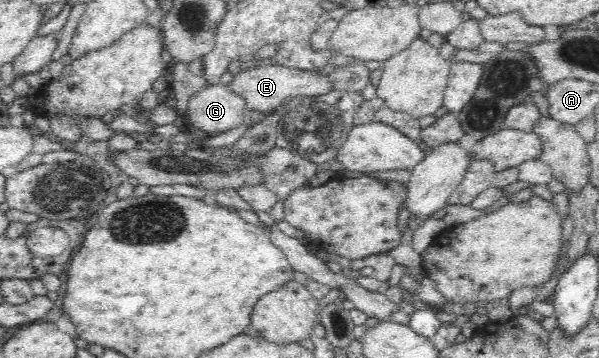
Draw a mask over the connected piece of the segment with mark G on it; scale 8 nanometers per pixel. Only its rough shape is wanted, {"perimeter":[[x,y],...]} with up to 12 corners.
{"perimeter":[[208,85],[189,100],[188,128],[225,133],[243,123],[245,99]]}

